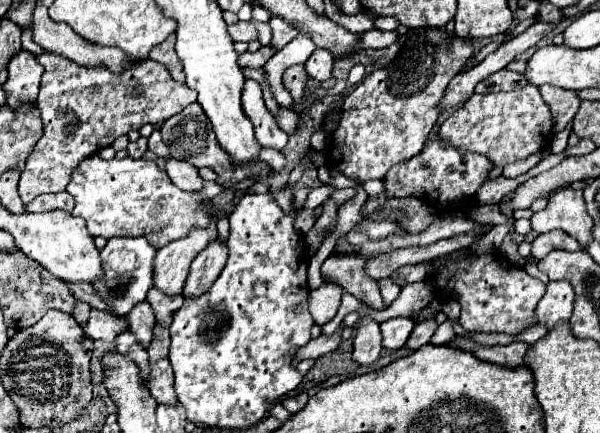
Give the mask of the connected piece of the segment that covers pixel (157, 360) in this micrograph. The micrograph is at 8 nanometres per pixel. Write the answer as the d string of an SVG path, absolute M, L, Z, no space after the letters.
M155 325L151 347L147 347L149 353L149 391L157 399L157 403L165 405L177 405L175 389L173 389L173 369L167 361L167 349L171 345L169 329Z

